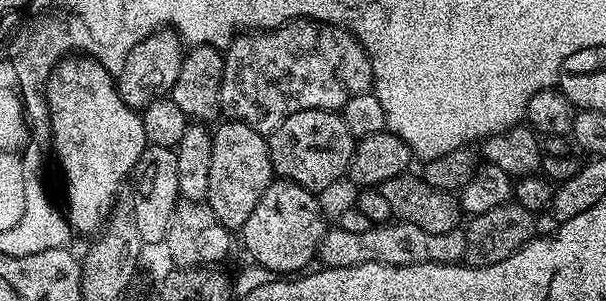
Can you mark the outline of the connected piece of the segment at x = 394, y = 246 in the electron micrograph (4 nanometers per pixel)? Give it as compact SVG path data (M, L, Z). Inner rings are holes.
M391 221L389 224L374 224L364 232L344 232L340 228L327 229L318 243L317 257L322 258L321 265L359 266L365 262L379 262L389 266L411 266L412 264L458 264L466 256L466 231L459 228L433 234L416 228L411 222Z

